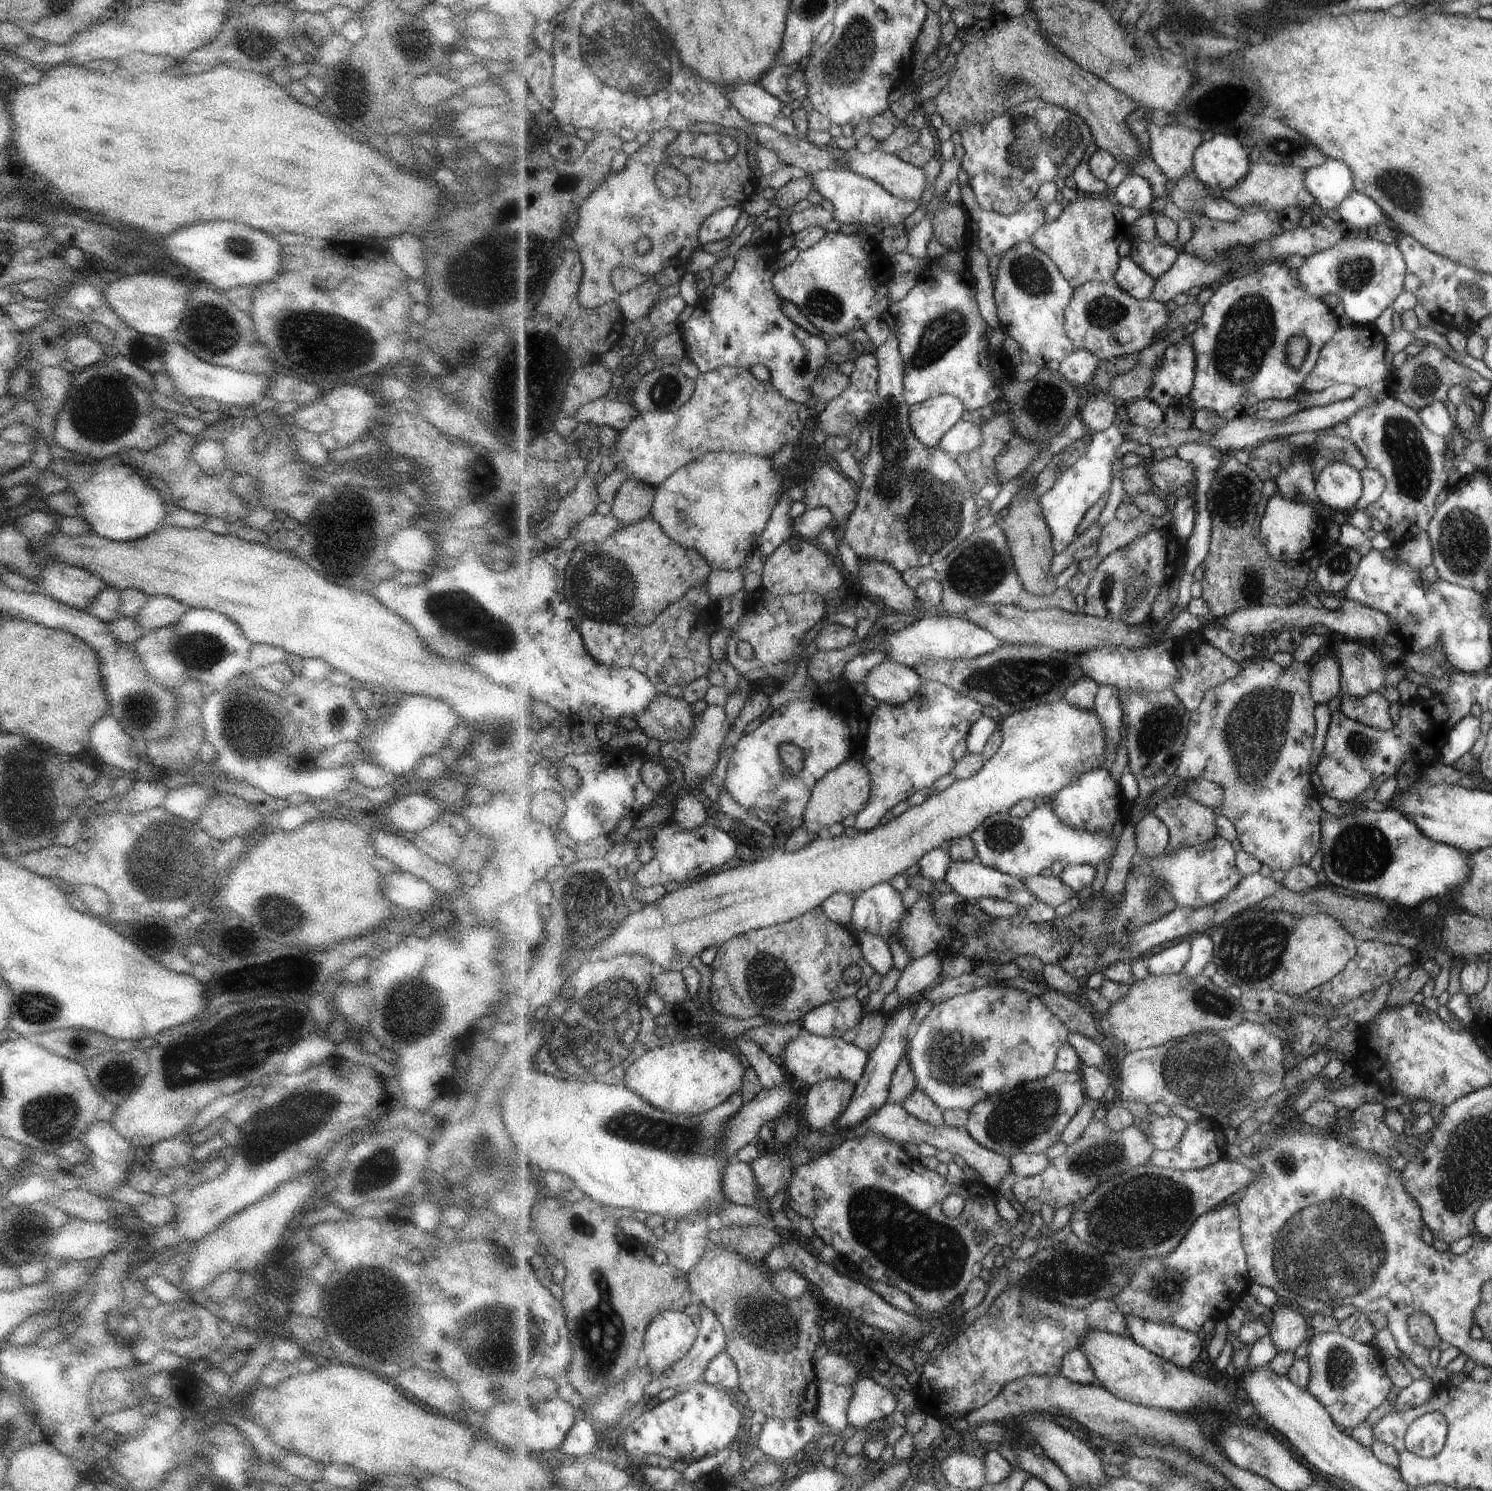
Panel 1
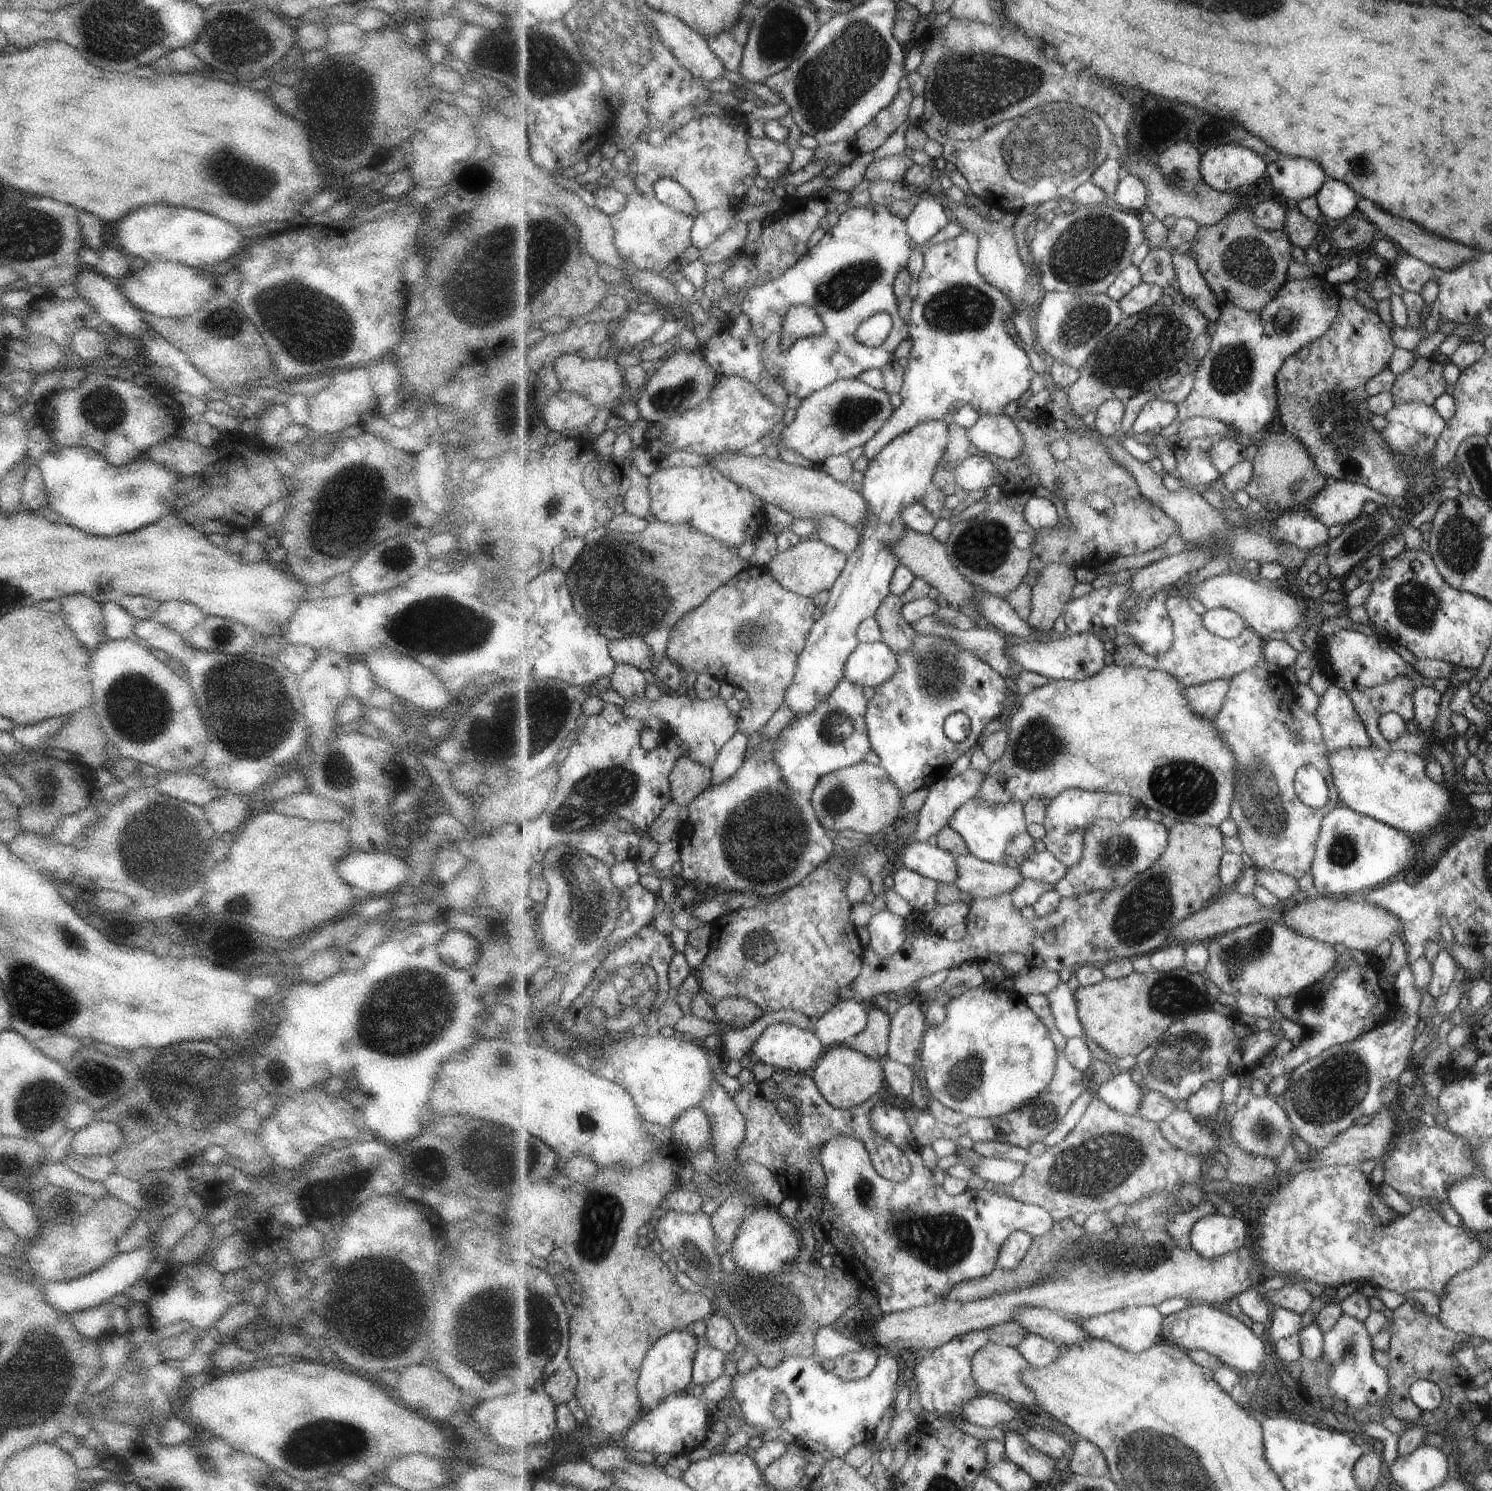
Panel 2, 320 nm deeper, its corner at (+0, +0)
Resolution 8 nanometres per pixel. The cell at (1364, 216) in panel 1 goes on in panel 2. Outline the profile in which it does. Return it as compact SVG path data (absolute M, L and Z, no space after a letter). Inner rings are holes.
M1327 179L1316 197L1323 216L1340 221L1357 209L1359 196L1346 182Z

